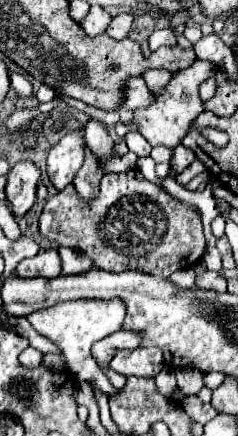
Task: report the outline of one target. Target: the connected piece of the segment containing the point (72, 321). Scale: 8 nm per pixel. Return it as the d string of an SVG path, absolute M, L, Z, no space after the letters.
M77 298L77 300L65 300L65 302L59 302L57 306L51 306L47 310L39 310L39 312L33 312L29 316L25 316L31 326L51 338L63 352L65 360L67 360L67 368L71 370L71 374L77 378L77 380L93 380L97 388L101 388L105 394L113 394L117 392L109 380L105 378L103 370L97 368L93 356L91 356L91 344L121 330L123 326L123 320L127 316L127 310L125 310L125 304L119 300L119 298L111 298L111 300L89 300L89 298Z

